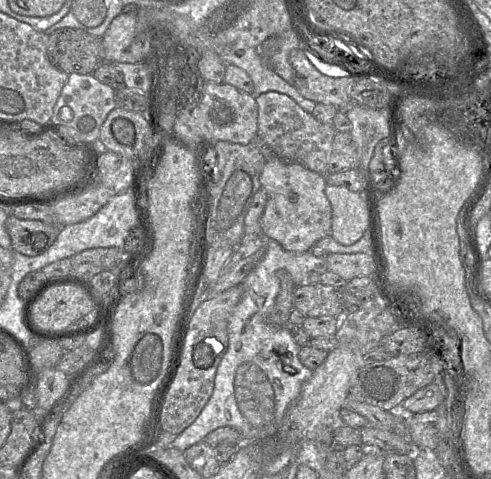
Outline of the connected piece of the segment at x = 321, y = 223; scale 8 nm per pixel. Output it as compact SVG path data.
M278 156L268 157L260 175L268 200L261 217L262 232L286 251L306 252L321 239L332 235L332 209L325 195L326 179L299 163Z

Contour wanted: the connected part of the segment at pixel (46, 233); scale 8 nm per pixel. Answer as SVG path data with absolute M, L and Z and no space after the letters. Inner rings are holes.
M9 215L6 230L12 249L26 256L44 253L57 239L61 226L49 225L38 220L23 220Z

